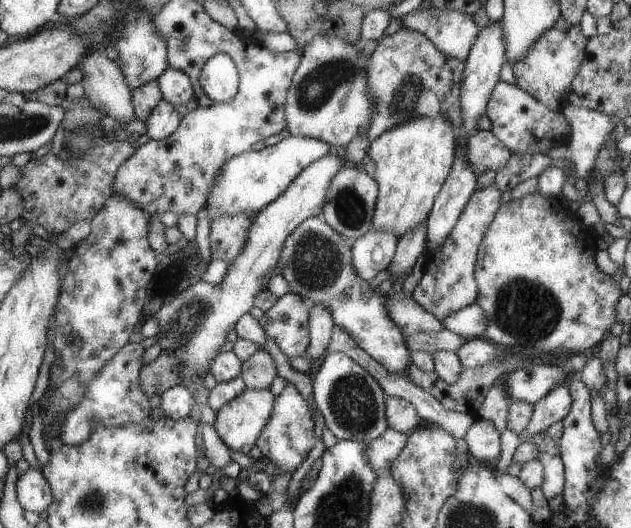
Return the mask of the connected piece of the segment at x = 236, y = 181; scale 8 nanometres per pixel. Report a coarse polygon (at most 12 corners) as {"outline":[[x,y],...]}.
{"outline":[[289,136],[217,170],[205,207],[260,212],[331,146]]}

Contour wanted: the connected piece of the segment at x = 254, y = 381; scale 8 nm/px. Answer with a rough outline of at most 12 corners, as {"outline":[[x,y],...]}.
{"outline":[[256,351],[241,362],[246,388],[268,389],[276,368],[271,356]]}

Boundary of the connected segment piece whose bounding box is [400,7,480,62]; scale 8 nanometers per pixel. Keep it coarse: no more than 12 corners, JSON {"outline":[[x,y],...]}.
{"outline":[[420,8],[402,28],[464,62],[480,30],[457,10]]}

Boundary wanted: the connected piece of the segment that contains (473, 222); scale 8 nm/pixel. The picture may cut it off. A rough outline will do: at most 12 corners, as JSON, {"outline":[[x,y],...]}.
{"outline":[[475,188],[411,294],[439,321],[476,303],[477,248],[500,209]]}

